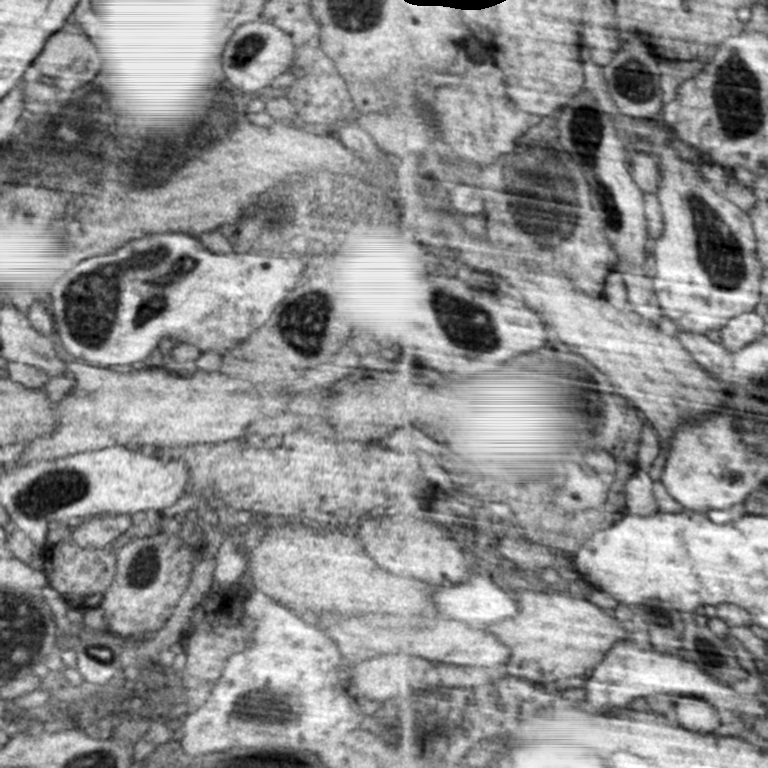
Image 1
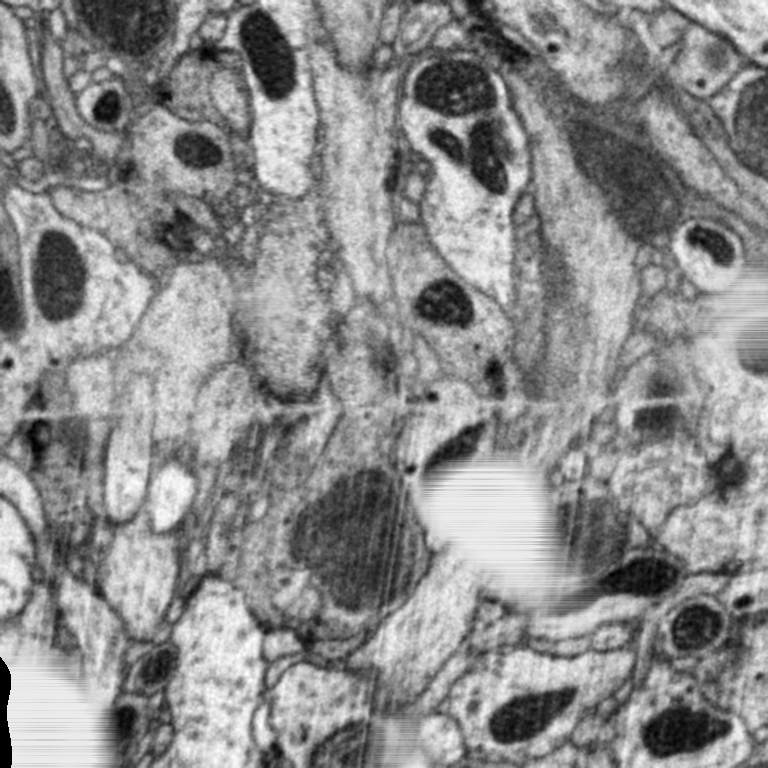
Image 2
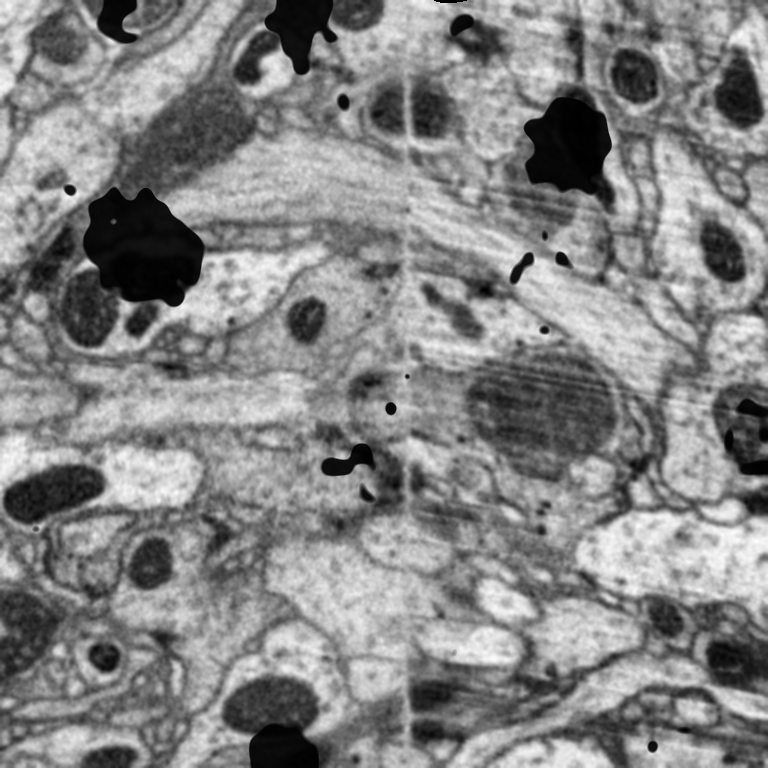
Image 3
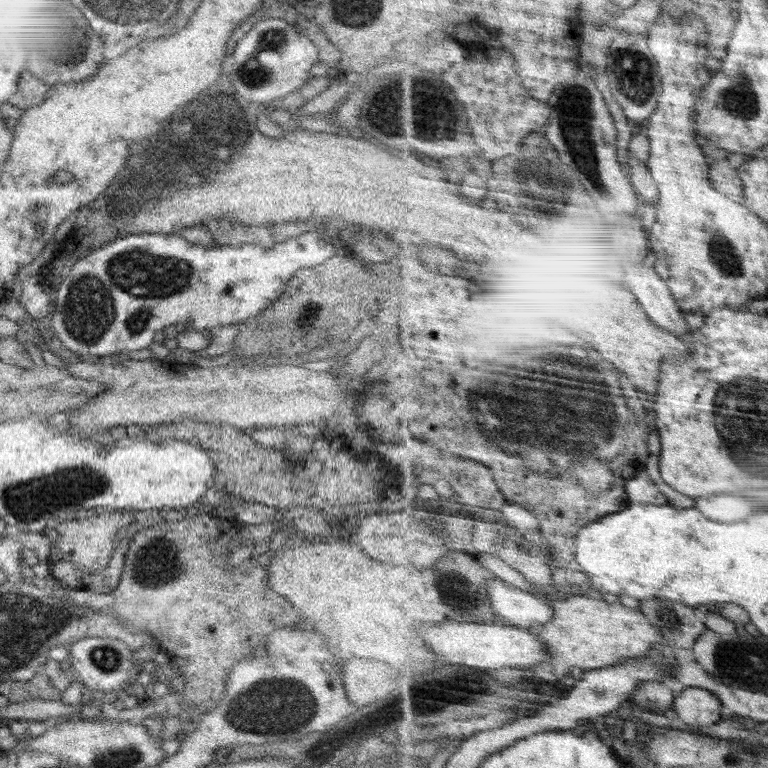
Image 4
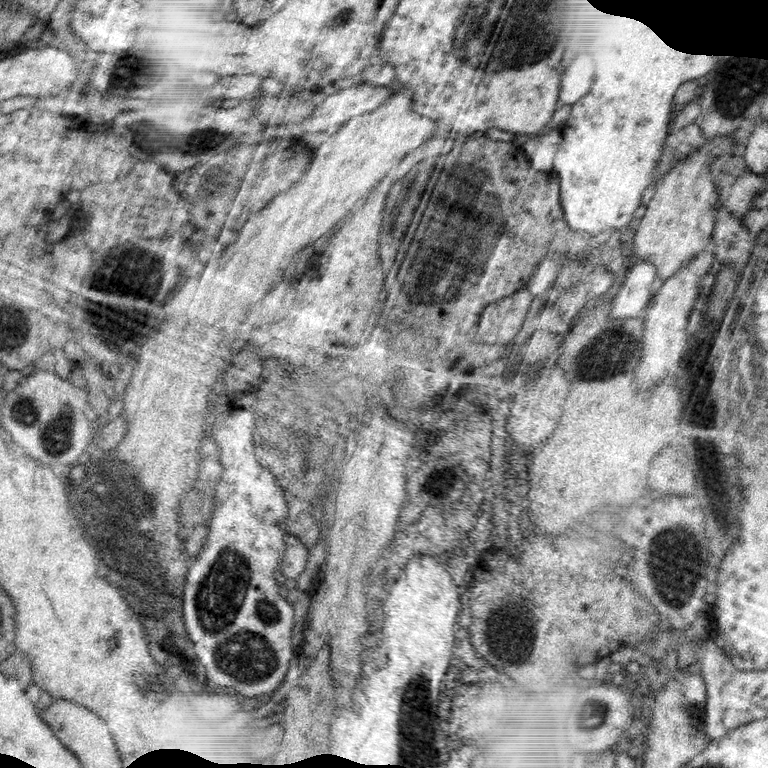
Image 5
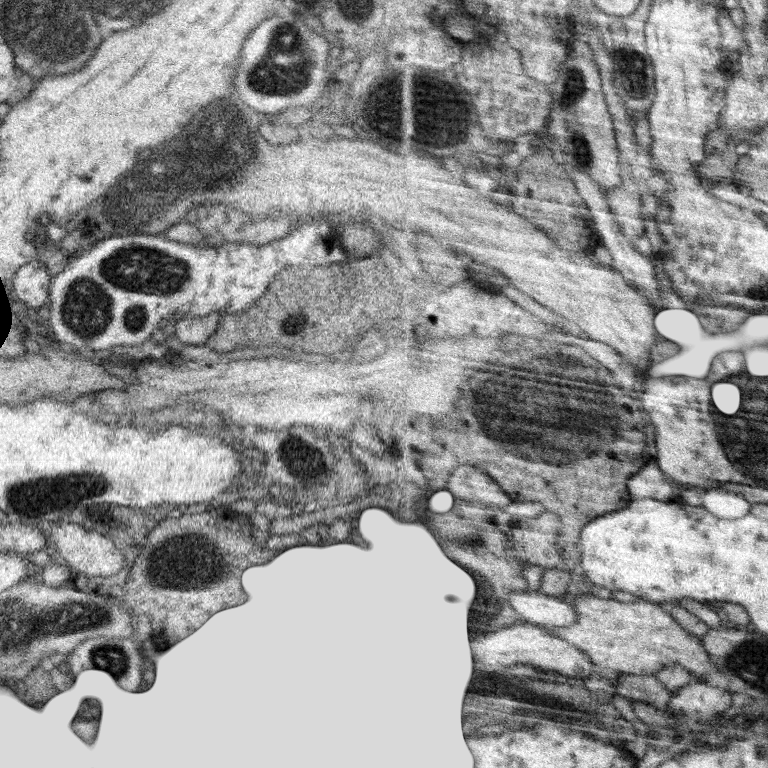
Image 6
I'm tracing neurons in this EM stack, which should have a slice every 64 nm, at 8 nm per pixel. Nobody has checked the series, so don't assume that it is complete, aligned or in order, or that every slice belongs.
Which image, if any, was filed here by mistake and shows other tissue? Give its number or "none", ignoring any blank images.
none

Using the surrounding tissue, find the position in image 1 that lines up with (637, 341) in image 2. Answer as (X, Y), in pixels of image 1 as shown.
(347, 130)

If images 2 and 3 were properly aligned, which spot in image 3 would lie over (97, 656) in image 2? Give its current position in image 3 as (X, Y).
(650, 677)

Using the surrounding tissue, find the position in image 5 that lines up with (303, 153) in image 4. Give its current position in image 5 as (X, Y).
(141, 412)

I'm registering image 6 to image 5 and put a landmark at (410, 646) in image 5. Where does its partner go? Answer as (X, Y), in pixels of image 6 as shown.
(134, 467)

